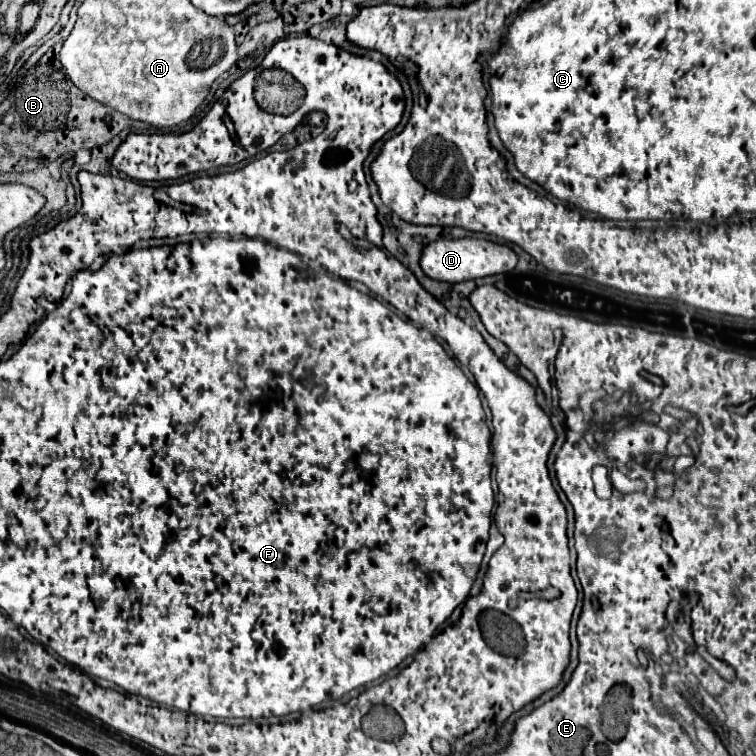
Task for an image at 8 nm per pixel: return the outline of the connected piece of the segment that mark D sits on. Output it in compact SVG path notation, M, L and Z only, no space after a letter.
M440 239L424 247L420 265L424 273L436 281L448 281L448 283L460 283L468 279L482 279L488 275L508 273L516 267L518 255L502 243L494 243L488 239Z

